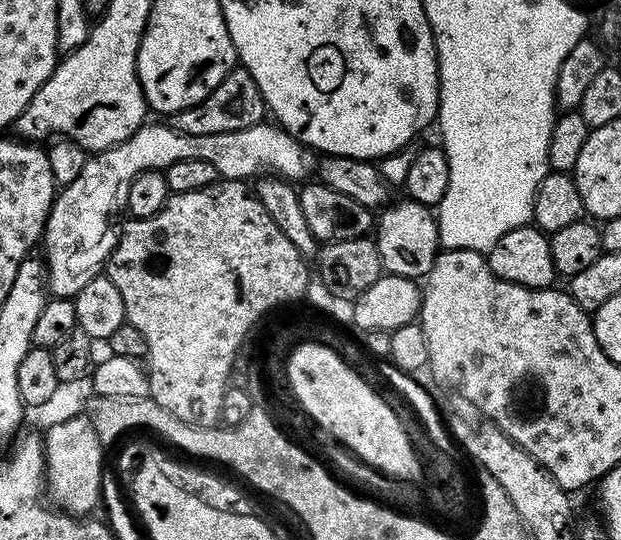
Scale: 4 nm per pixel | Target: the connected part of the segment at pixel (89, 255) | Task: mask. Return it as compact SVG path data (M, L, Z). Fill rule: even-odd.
M144 123L132 137L125 139L119 145L90 154L86 158L84 166L81 167L81 173L77 175L77 179L73 179L71 183L62 186L56 192L55 201L47 216L47 225L43 228L41 245L42 248L47 248L45 276L48 290L54 296L73 299L79 294L81 287L85 287L85 283L89 283L89 279L100 276L104 272L117 240L117 229L116 226L111 226L111 216L118 209L126 210L129 187L133 183L133 179L137 179L139 173L166 171L173 163L177 163L181 159L205 159L217 170L220 178L228 181L255 179L264 171L270 171L274 176L281 177L290 183L302 182L304 180L302 177L306 175L307 169L309 173L309 161L307 165L306 159L303 158L304 146L288 135L282 127L267 124L260 123L241 131L221 131L217 135L185 135L176 131L170 124Z

